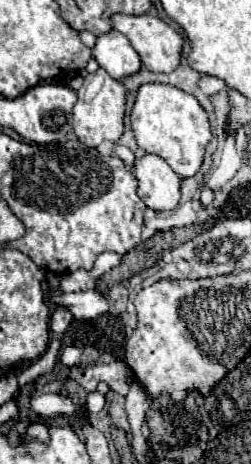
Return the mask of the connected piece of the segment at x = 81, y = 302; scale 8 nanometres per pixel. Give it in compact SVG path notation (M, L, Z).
M50 273L48 283L50 283L50 301L66 307L76 319L96 319L104 313L108 313L108 299L104 293L98 289L88 289L88 291L78 291L78 293L62 293L58 285L58 275Z

